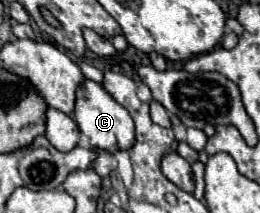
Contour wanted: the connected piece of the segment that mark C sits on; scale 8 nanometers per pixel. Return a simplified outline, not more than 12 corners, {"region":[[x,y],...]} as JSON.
{"region":[[100,84],[76,92],[74,118],[98,150],[130,150],[134,122]]}

